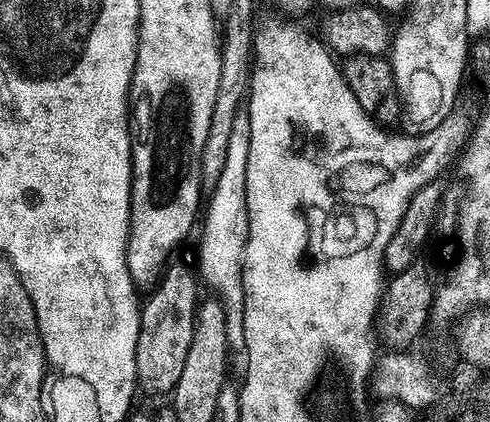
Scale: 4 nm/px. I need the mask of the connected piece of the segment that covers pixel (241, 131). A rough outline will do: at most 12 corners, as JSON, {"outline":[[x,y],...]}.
{"outline":[[238,117],[208,198],[200,278],[223,306],[227,349],[244,352],[251,121]]}

